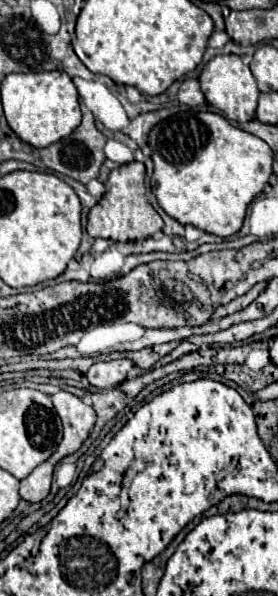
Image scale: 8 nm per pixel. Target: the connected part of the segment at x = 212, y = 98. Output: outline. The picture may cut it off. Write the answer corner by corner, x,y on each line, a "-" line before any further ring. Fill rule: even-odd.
236,54
214,56
202,68
200,86
202,86
202,92
204,92
206,100
208,100
208,104
214,106
216,110
220,110
228,120
234,120
234,122
242,124
242,122
248,122
248,120
254,118
260,90
256,86
256,80
254,80
250,68
242,62
240,56
236,56

